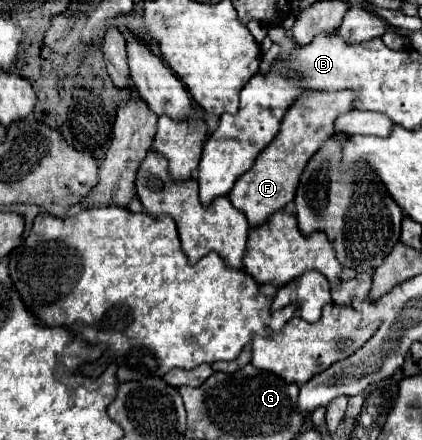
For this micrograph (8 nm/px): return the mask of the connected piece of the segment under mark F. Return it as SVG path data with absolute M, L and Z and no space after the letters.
M308 91L302 93L302 97L288 109L276 139L256 157L252 169L246 171L234 183L228 195L232 205L246 215L252 227L264 223L272 213L284 209L294 199L300 175L308 159L330 137L330 133L334 135L336 117L352 111L352 99L354 99L352 91L332 91L332 93Z

